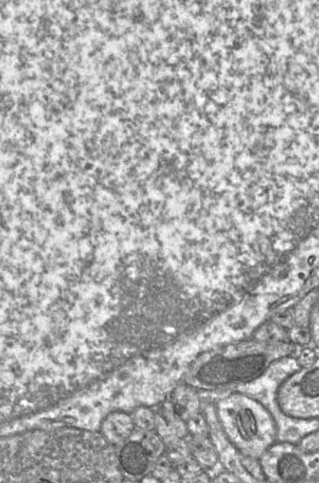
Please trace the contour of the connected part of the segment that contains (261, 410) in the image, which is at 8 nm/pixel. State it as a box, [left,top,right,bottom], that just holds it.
[215,393,277,460]

